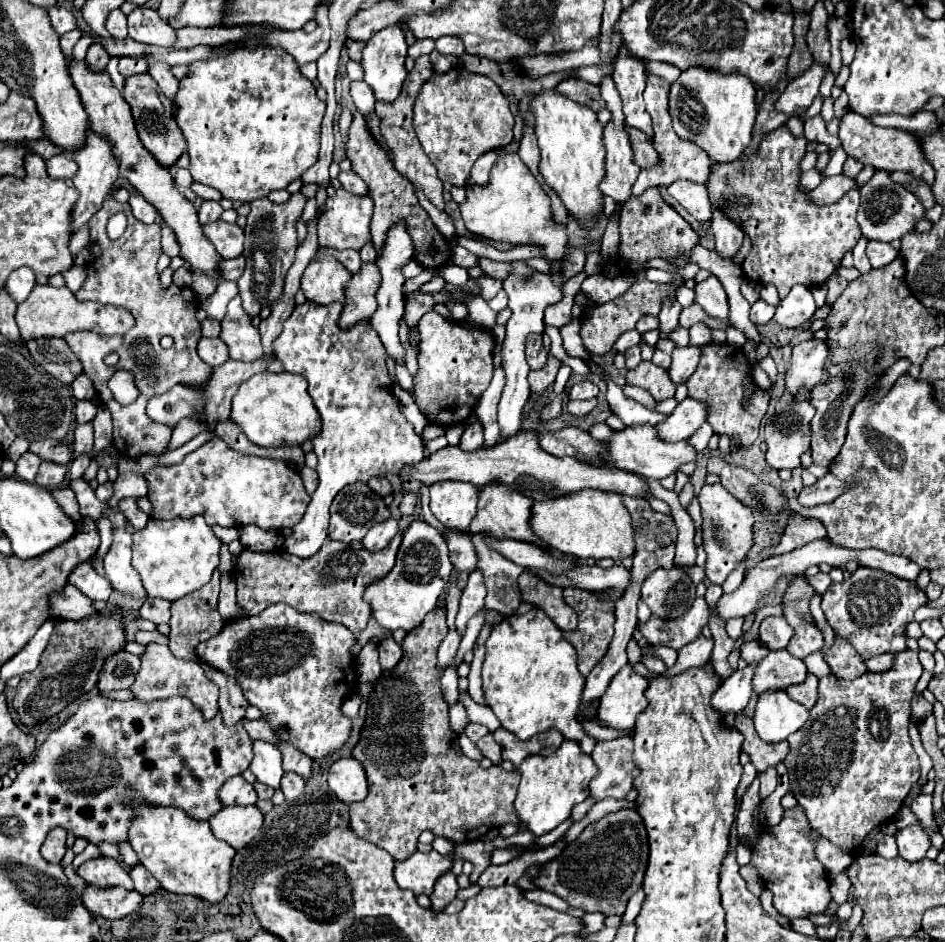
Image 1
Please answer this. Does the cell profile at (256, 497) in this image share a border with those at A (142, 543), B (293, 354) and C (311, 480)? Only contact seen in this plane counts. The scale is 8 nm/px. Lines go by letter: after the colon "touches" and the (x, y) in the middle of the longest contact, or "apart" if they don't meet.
A: touches (183, 517)
B: touches (303, 513)
C: touches (302, 482)

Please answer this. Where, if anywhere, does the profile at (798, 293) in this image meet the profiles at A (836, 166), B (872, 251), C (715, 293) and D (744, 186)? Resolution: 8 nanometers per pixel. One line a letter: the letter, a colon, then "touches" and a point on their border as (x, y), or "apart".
A: apart
B: apart
C: apart
D: touches (795, 285)

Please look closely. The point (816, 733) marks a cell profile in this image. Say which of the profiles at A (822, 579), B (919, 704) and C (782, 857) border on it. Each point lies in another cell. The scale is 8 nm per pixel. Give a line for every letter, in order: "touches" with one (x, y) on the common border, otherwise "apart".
A: apart
B: touches (910, 705)
C: touches (805, 817)

